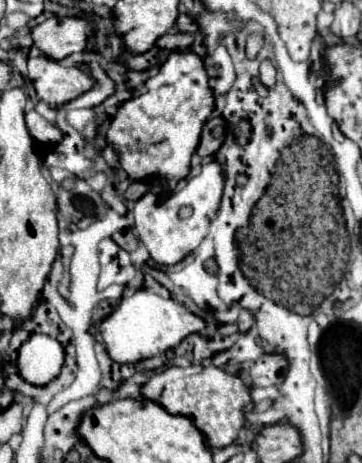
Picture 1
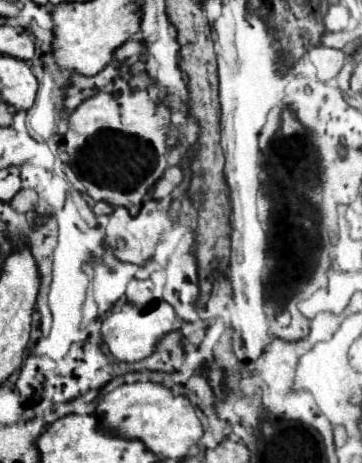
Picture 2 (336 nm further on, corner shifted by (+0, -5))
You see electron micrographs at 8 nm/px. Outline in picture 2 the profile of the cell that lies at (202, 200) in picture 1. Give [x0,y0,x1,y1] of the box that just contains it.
[105,199,173,265]

